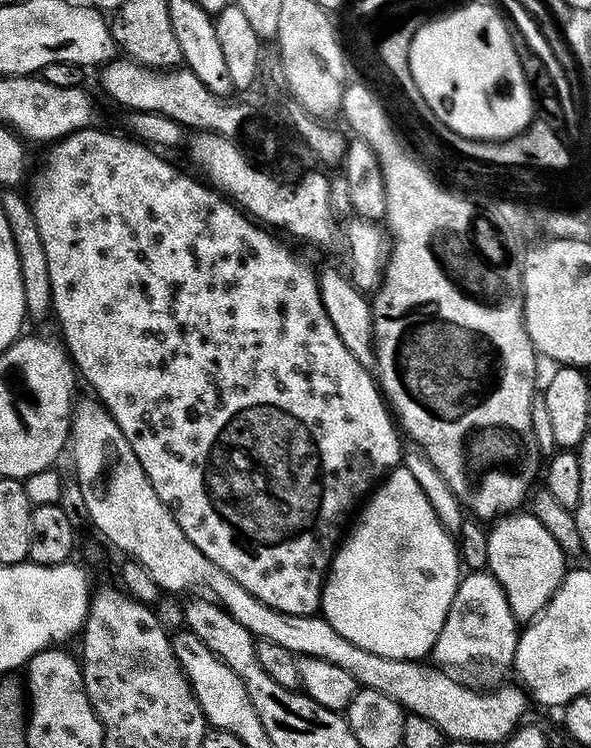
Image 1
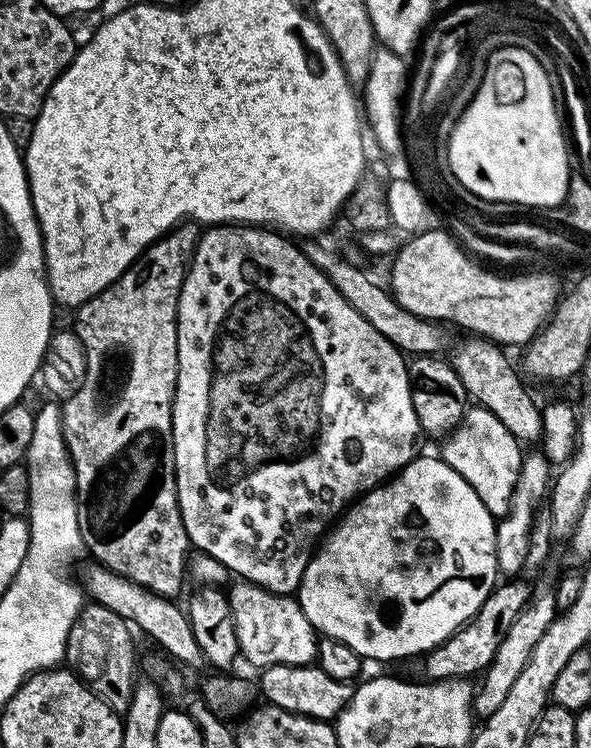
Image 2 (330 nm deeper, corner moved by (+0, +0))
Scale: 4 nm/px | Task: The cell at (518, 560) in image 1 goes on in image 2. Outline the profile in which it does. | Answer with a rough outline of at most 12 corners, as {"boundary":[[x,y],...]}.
{"boundary":[[469,407],[441,459],[503,518],[521,443],[487,408]]}

